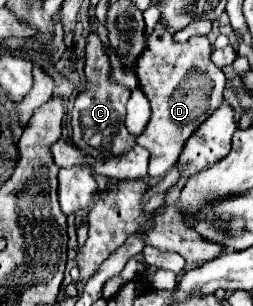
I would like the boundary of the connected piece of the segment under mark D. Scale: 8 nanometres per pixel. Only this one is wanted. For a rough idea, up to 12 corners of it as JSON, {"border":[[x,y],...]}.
{"border":[[157,22],[137,60],[149,176],[177,162],[221,106],[211,44]]}

